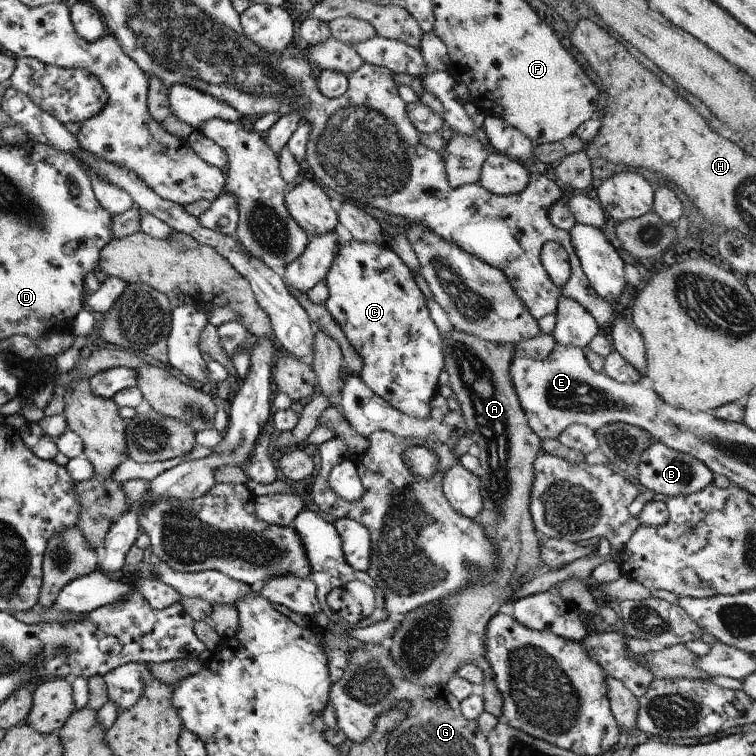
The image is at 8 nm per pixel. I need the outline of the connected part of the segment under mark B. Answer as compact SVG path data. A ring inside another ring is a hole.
M654 442L643 450L637 469L633 472L638 487L663 496L675 497L693 494L712 485L714 475L691 454L676 452L665 444Z

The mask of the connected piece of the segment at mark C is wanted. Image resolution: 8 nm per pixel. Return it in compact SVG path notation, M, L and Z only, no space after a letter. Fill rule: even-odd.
M338 237L337 254L326 272L325 286L328 295L323 306L363 362L358 377L391 408L419 420L429 419L429 401L436 395L445 348L441 333L429 316L426 300L407 266L388 248Z

